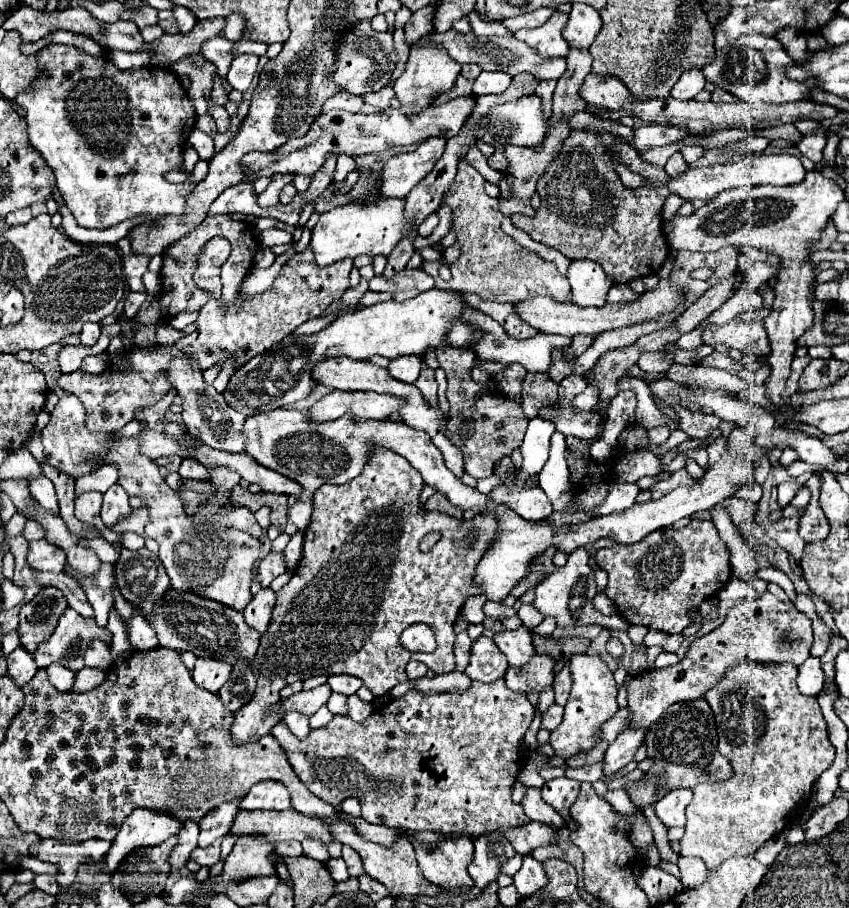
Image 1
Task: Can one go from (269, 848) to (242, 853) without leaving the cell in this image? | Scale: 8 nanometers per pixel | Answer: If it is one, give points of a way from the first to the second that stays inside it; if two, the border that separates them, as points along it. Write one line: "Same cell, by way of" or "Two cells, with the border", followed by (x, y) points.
Same cell, by way of (255, 850)

